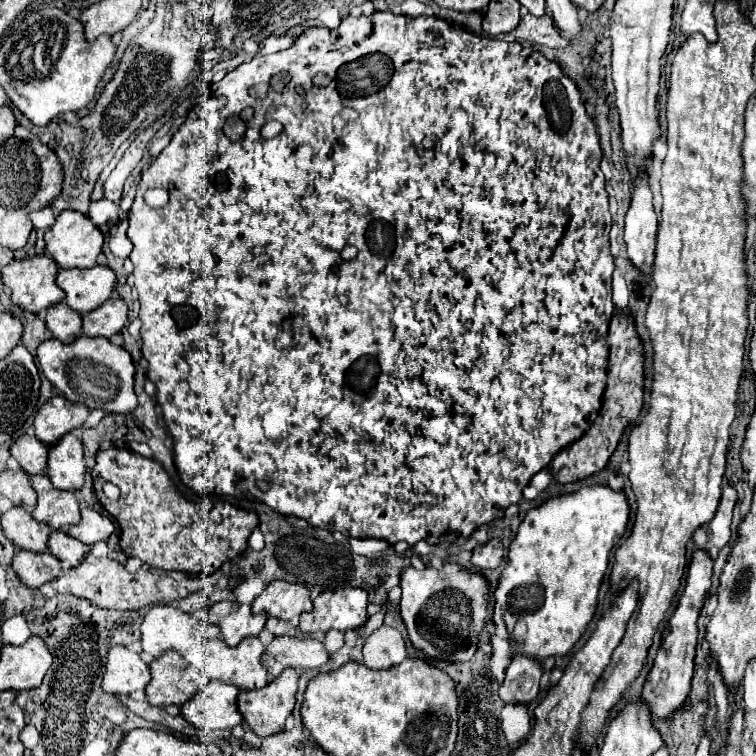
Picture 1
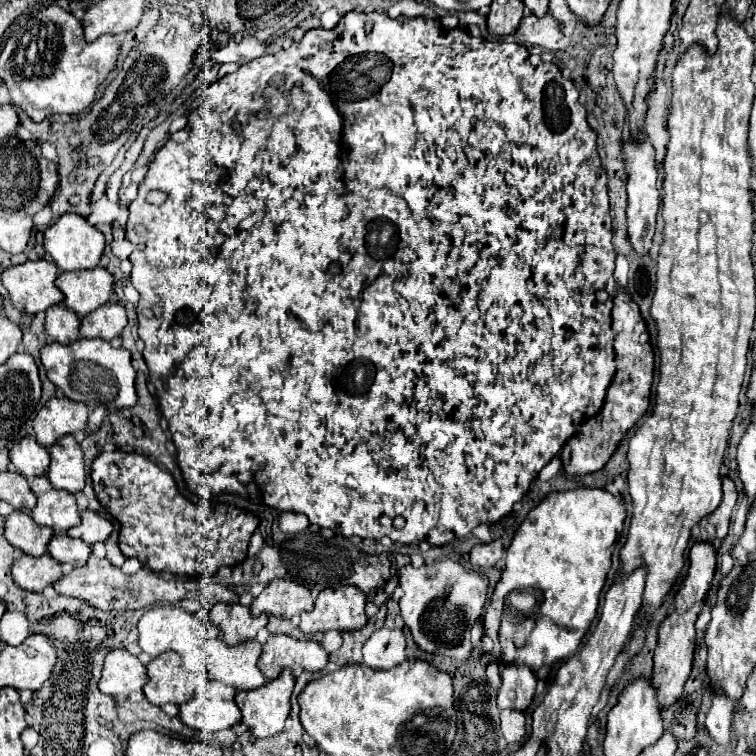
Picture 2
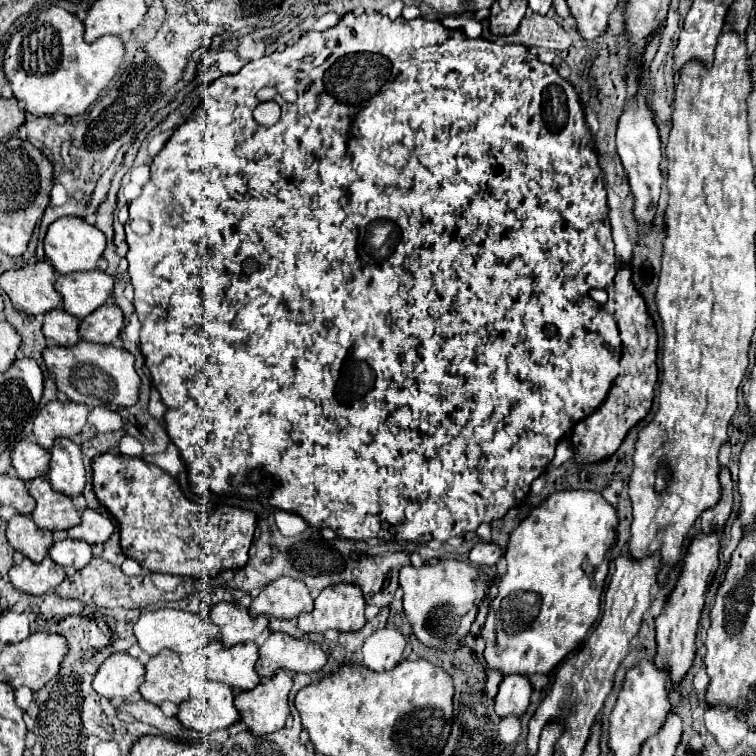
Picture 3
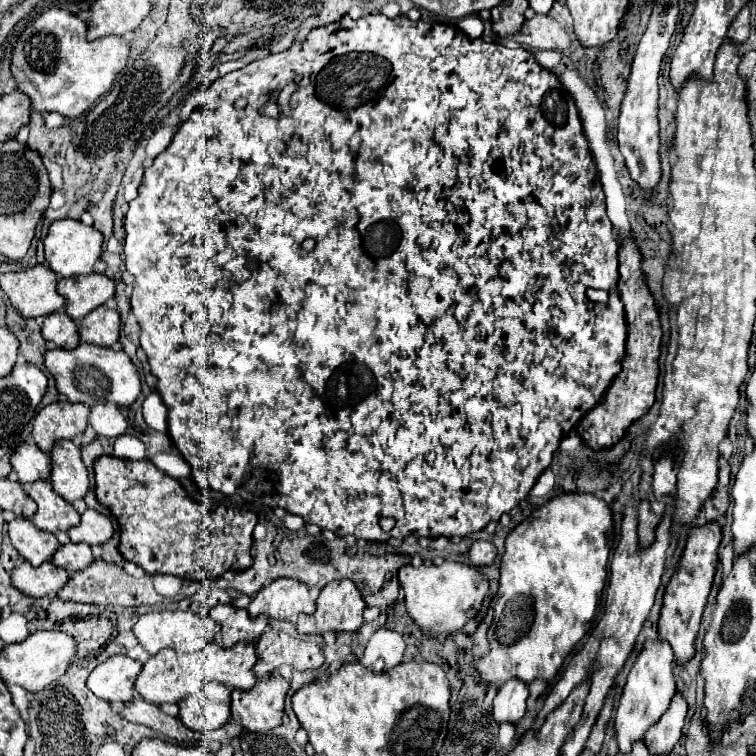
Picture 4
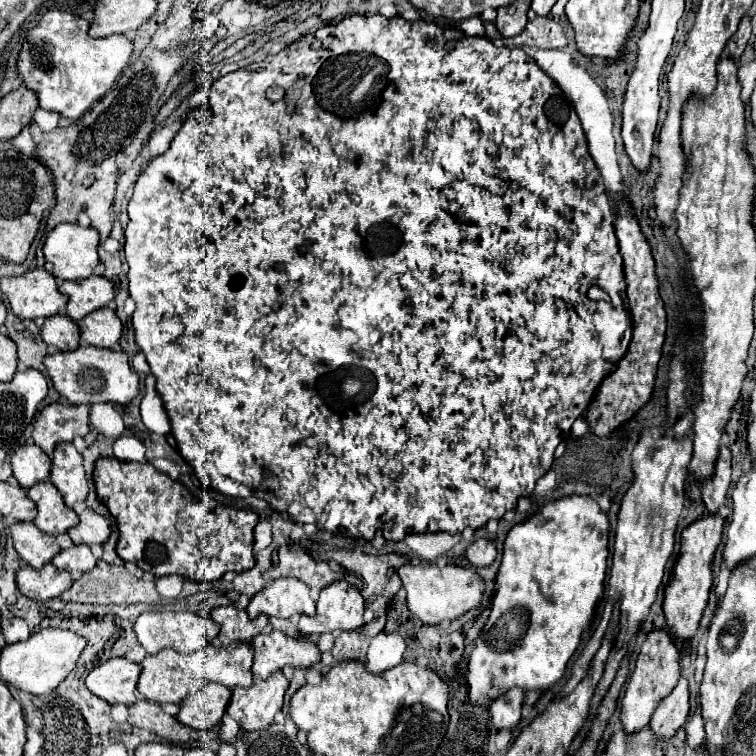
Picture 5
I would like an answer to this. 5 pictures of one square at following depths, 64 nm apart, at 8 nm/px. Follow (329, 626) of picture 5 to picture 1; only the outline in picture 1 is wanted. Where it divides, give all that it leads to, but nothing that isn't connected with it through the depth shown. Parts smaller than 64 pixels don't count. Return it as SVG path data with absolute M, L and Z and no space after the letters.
M344 588L344 590L326 590L314 600L314 610L304 612L300 616L300 630L304 634L312 632L328 632L330 628L336 630L352 630L360 628L366 624L368 614L366 614L366 604L368 604L368 592L362 588Z

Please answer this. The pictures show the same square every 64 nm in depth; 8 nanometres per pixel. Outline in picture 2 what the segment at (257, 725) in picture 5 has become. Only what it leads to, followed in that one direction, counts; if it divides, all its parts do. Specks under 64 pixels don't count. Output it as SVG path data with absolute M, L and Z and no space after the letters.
M280 672L276 680L266 682L262 688L236 694L242 722L256 738L268 738L284 730L284 722L290 716L292 688L294 674Z

